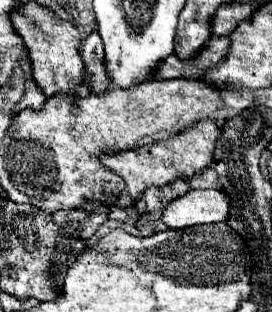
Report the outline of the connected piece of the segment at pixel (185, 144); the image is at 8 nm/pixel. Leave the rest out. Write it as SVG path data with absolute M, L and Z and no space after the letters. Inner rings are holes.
M200 120L190 130L182 132L170 140L142 146L136 150L106 154L106 156L100 156L100 160L102 160L102 164L106 164L106 168L110 168L112 172L116 172L120 178L126 180L128 192L136 200L150 186L162 188L162 186L178 180L178 178L190 180L196 174L204 174L212 164L214 144L216 144L218 136L220 136L220 128L216 126L214 120Z

